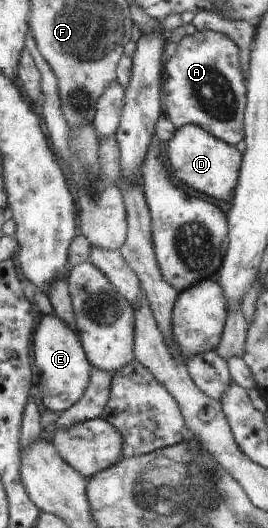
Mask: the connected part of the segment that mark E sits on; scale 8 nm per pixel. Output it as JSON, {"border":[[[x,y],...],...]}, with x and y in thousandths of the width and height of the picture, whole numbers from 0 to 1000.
{"border":[[[142,597],[127,636],[131,697],[142,703],[138,733],[160,765],[190,778],[228,782],[302,758],[336,722],[343,691],[325,682],[287,633],[213,598]]]}

